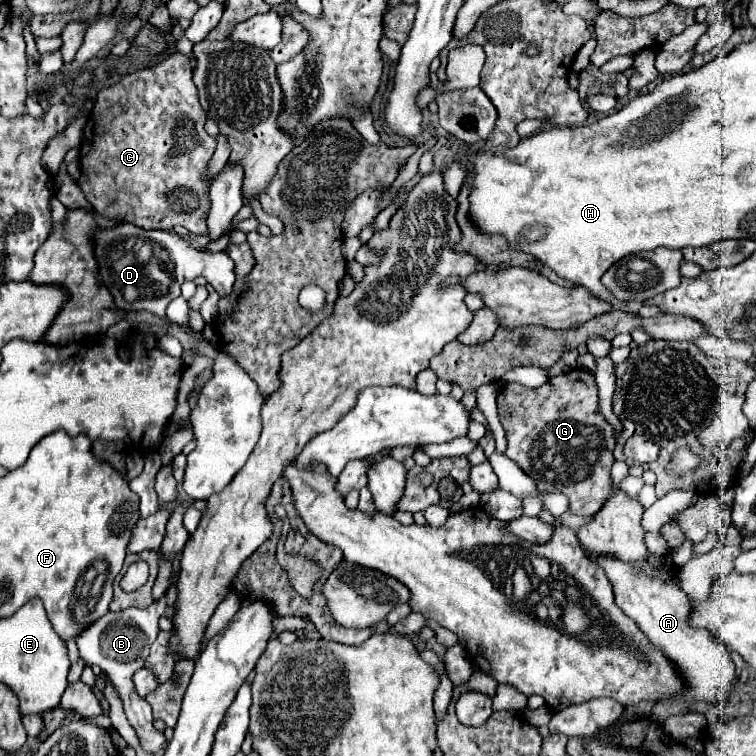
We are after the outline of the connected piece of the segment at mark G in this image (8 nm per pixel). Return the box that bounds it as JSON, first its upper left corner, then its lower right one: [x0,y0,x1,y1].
[497,368,615,516]

